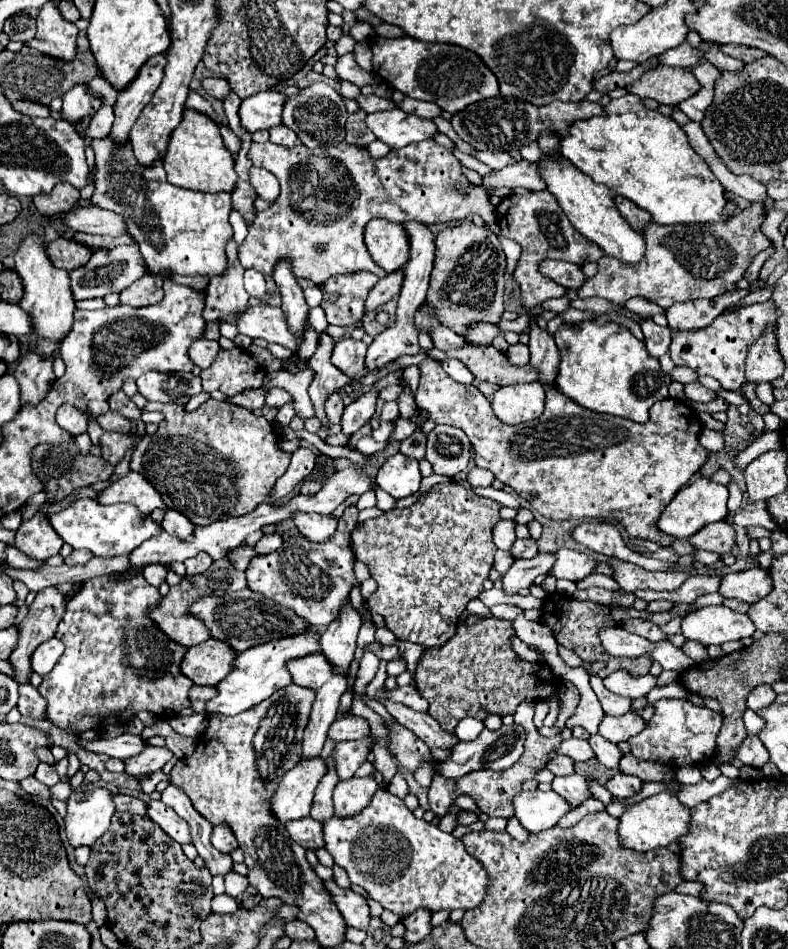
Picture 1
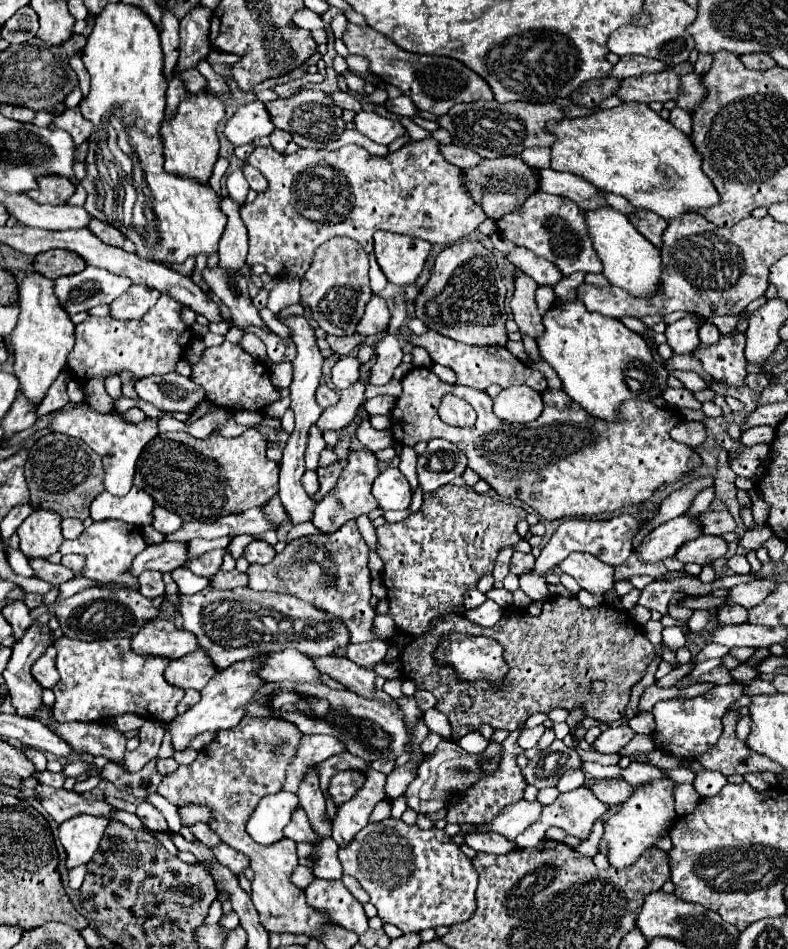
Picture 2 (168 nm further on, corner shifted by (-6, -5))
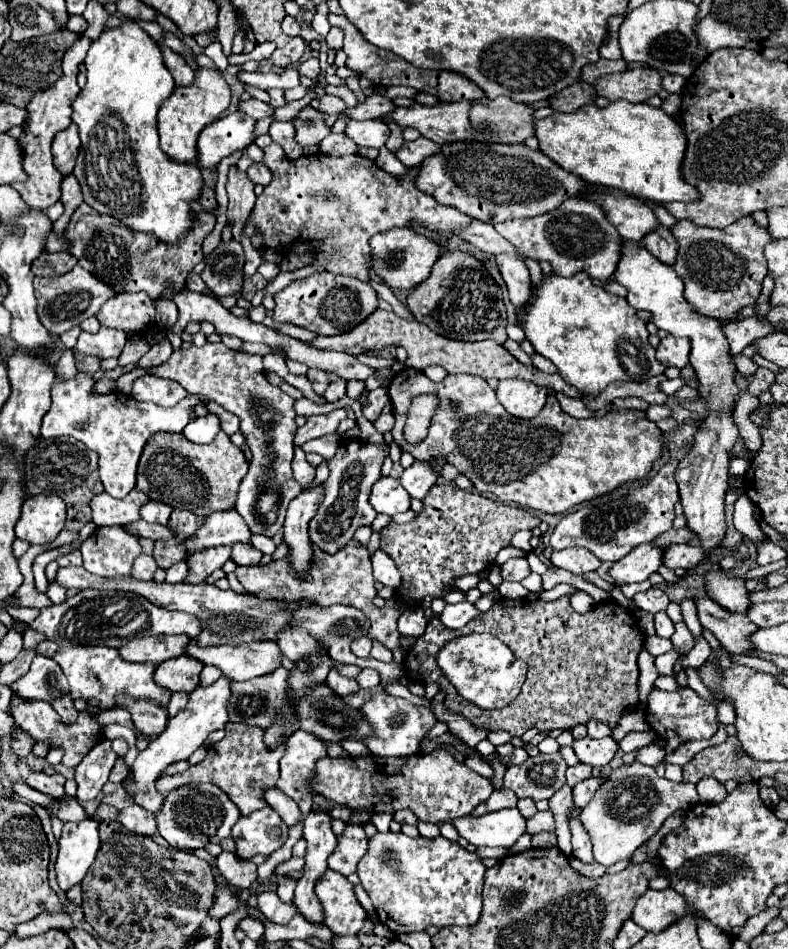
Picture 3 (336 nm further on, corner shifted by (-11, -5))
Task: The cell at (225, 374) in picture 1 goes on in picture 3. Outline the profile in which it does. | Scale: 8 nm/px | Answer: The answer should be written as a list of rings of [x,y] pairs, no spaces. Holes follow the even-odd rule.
[[[222,342],[206,344],[202,348],[190,346],[186,350],[174,350],[170,360],[158,366],[154,374],[180,382],[190,394],[202,394],[242,420],[240,430],[252,450],[252,462],[246,478],[240,484],[236,510],[246,520],[250,532],[274,536],[282,528],[286,506],[302,492],[302,486],[294,482],[290,470],[296,434],[296,412],[292,408],[294,400],[266,380],[262,356],[230,350]]]

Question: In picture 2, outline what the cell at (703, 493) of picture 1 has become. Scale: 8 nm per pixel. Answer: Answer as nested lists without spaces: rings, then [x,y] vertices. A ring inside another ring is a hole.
[[[683,514],[679,518],[673,518],[661,526],[657,526],[655,530],[651,530],[641,540],[641,544],[635,548],[635,552],[641,562],[653,564],[653,562],[661,562],[661,560],[673,556],[683,542],[689,542],[699,536],[701,536],[701,528],[697,526],[695,518]]]

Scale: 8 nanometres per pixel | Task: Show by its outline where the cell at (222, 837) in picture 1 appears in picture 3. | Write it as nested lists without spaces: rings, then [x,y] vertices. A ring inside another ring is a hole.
[[[222,852],[216,858],[216,862],[218,862],[218,868],[222,870],[224,878],[228,880],[228,884],[232,884],[238,890],[250,888],[256,882],[256,878],[258,878],[256,864],[252,864],[250,860],[242,862],[242,858],[238,858],[232,852]]]

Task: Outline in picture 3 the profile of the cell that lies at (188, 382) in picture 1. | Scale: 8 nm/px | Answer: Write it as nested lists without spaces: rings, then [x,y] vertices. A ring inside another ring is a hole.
[[[150,374],[134,380],[132,396],[140,402],[154,402],[158,406],[176,406],[182,398],[188,398],[188,392],[178,386],[178,382],[168,378],[154,378]]]

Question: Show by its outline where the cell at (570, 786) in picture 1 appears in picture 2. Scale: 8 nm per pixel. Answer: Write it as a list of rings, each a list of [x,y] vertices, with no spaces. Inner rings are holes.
[[[581,786],[581,788],[577,788],[577,790],[559,794],[553,804],[545,806],[543,812],[541,812],[541,816],[539,816],[539,820],[537,820],[535,824],[531,824],[523,834],[519,834],[517,840],[515,840],[515,844],[517,844],[517,848],[533,848],[533,846],[539,844],[539,840],[545,838],[545,830],[551,828],[551,826],[557,826],[557,828],[561,828],[565,834],[575,836],[579,842],[583,842],[583,840],[589,838],[589,834],[591,834],[591,830],[593,830],[593,824],[595,824],[605,812],[607,812],[607,806],[601,804],[601,802],[597,802],[597,798],[593,798],[593,792],[591,792],[589,788]]]

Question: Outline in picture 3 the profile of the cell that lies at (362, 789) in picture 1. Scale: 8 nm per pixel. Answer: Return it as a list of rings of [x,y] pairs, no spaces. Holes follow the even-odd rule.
[[[348,824],[344,832],[338,836],[338,846],[328,858],[328,866],[344,876],[350,876],[356,872],[358,860],[366,852],[368,838],[364,834],[364,828],[360,824]]]

